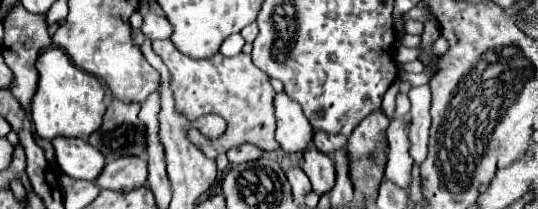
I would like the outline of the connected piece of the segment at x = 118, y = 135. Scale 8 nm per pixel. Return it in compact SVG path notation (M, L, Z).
M112 99L100 129L88 137L90 145L94 145L108 161L126 155L144 155L144 125L138 119L138 111L138 103Z

